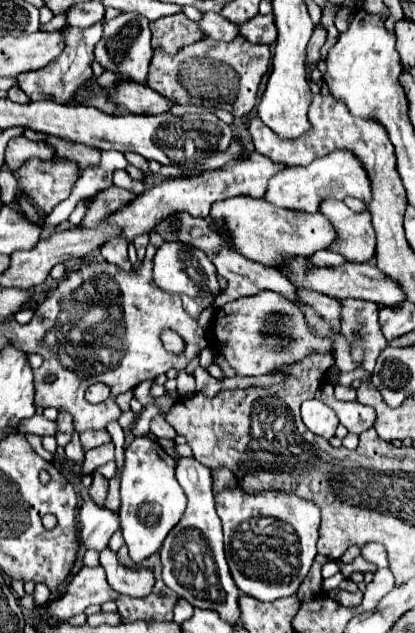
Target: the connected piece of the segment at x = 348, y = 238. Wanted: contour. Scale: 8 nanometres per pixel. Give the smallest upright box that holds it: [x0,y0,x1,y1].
[319,200,375,262]

